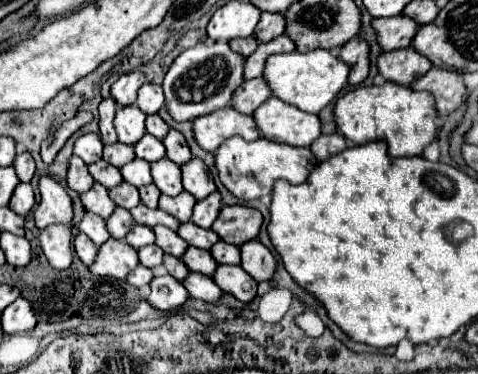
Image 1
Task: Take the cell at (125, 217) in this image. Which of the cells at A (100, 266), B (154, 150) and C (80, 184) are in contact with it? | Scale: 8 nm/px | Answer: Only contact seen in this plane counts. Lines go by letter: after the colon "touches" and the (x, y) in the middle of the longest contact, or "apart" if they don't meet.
A: touches (116, 239)
B: apart
C: apart

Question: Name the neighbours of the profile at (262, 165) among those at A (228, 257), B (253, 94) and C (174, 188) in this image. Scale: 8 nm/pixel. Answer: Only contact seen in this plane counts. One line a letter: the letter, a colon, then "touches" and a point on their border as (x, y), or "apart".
A: apart
B: apart
C: apart

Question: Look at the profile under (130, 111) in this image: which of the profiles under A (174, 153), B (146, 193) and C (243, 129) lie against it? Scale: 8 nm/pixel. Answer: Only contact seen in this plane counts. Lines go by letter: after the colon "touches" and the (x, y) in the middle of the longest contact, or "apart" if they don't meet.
A: apart
B: apart
C: apart

